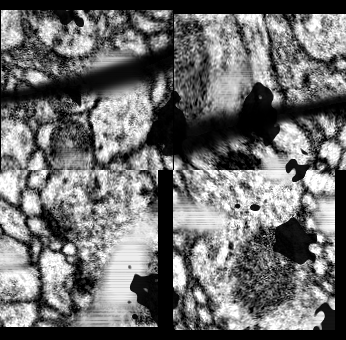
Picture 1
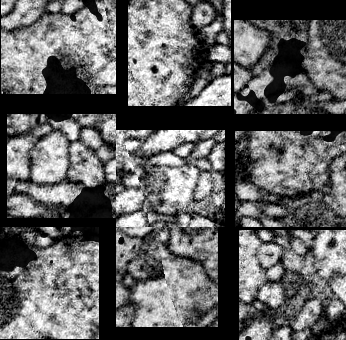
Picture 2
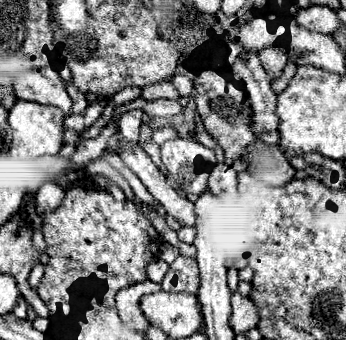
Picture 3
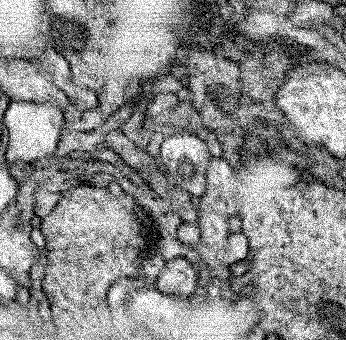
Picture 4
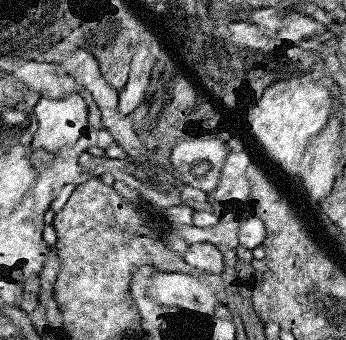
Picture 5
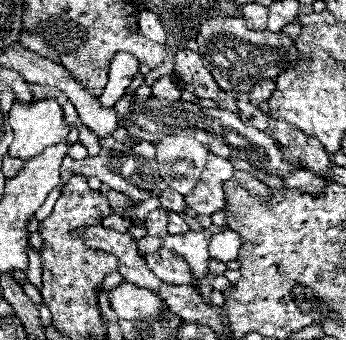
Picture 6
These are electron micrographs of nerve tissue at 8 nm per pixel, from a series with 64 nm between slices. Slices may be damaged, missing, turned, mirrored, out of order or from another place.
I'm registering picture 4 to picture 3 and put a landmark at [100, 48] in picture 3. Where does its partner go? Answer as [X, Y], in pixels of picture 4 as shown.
[93, 38]

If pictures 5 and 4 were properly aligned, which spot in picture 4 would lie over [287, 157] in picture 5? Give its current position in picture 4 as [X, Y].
[331, 135]

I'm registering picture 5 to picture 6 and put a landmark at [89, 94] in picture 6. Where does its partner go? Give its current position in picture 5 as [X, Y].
[112, 95]

